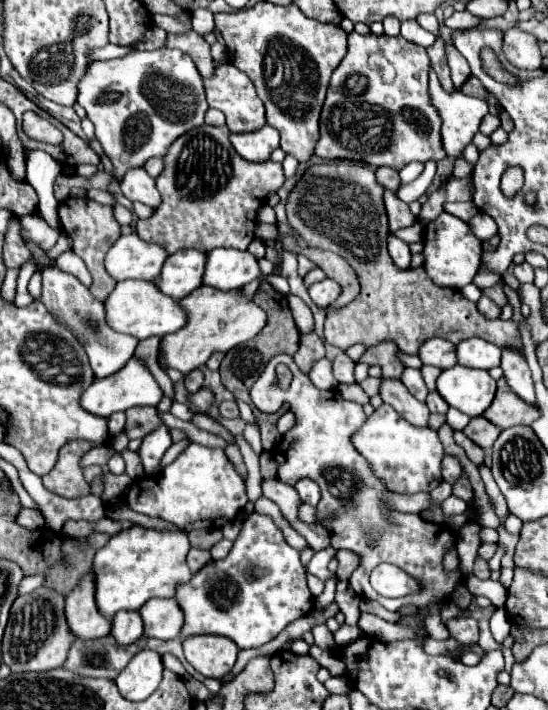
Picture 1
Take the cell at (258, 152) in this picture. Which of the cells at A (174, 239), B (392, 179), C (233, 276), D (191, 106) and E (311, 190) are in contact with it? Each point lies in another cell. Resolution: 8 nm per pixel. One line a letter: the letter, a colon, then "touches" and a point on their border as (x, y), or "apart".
A: touches (242, 156)
B: apart
C: apart
D: apart
E: apart

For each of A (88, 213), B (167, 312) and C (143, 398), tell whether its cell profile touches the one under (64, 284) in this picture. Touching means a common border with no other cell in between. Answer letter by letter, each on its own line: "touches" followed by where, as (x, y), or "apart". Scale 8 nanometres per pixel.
A: touches (94, 296)
B: touches (113, 327)
C: touches (115, 372)

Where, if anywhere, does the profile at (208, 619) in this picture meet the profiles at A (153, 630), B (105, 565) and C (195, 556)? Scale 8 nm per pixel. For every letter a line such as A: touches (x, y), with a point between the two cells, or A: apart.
A: touches (183, 615)
B: touches (182, 584)
C: touches (203, 567)

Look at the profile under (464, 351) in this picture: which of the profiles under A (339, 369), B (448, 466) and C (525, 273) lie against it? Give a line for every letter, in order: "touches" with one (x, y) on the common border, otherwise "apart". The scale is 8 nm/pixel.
A: apart
B: apart
C: apart

